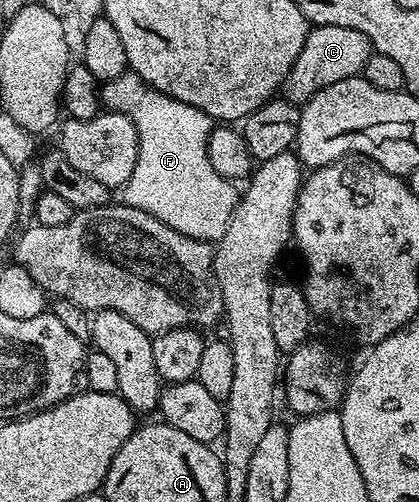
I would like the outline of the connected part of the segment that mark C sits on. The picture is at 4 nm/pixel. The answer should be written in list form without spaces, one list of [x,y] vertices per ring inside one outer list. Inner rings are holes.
[[[316,25],[308,32],[305,47],[301,47],[301,55],[297,55],[297,63],[293,63],[289,75],[283,81],[282,96],[291,104],[302,107],[309,99],[313,99],[313,95],[317,95],[317,91],[321,91],[333,83],[341,83],[341,79],[360,76],[372,52],[369,39],[361,31],[353,31],[350,27]]]

